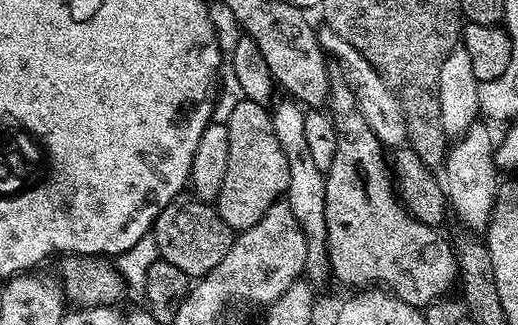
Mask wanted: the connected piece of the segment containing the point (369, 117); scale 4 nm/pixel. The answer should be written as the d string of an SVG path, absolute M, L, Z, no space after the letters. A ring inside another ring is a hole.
M322 26L316 34L322 52L328 53L330 56L333 54L337 58L337 63L341 66L342 73L345 74L344 82L352 89L357 107L363 113L367 125L375 133L377 140L381 142L382 148L396 149L406 146L405 118L401 112L399 101L393 96L393 90L379 77L379 73L375 73L375 69L367 61L367 57L363 57L363 53L359 53L359 49L347 45L347 41L343 41L343 37L339 37L339 33L335 33L329 27Z

